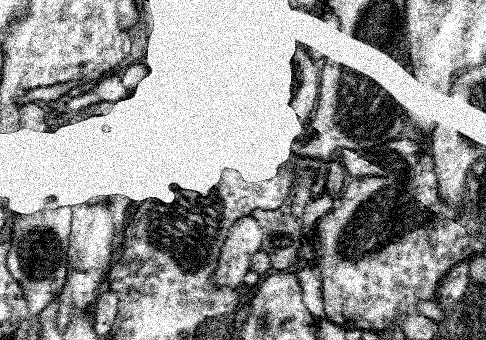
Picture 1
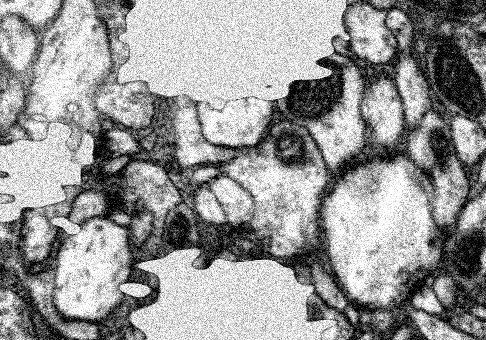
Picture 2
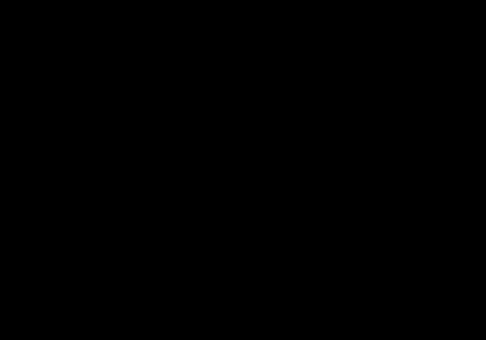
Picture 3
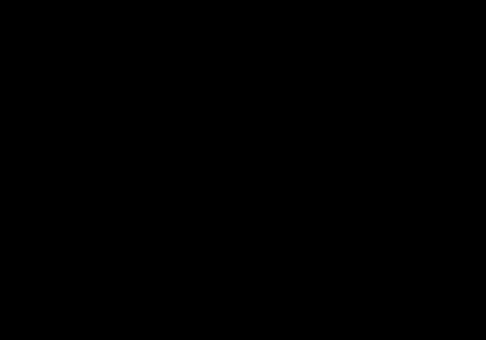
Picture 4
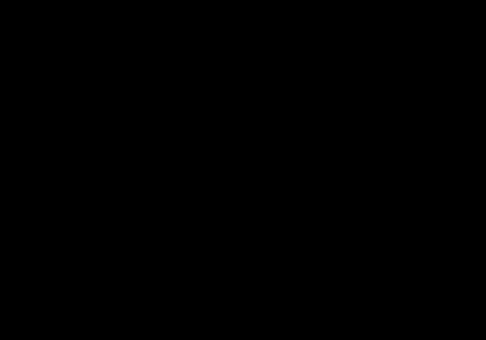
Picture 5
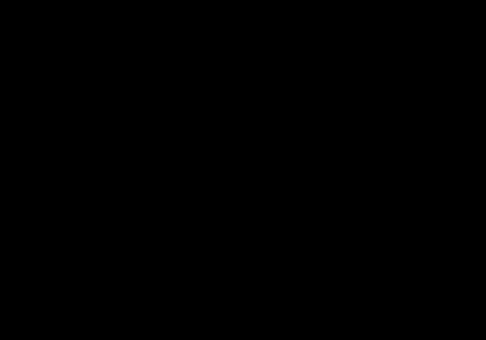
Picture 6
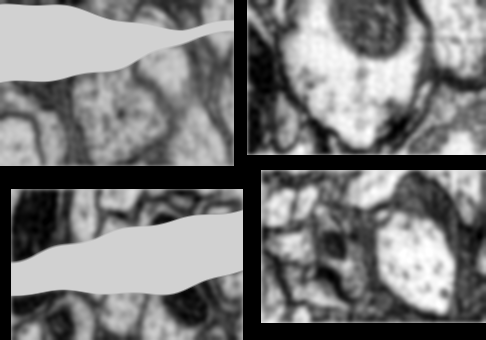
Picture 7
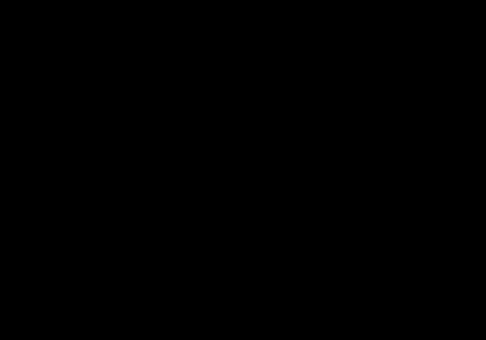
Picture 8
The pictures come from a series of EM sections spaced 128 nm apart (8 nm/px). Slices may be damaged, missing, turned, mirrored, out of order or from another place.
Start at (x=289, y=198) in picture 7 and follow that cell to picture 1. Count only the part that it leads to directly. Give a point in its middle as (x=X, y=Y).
(x=245, y=237)

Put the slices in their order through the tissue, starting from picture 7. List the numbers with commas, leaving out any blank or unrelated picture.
7, 2, 1

